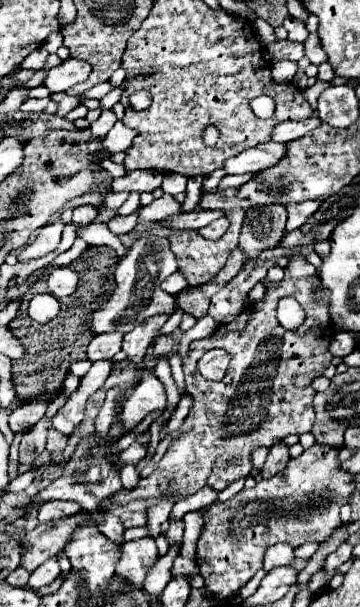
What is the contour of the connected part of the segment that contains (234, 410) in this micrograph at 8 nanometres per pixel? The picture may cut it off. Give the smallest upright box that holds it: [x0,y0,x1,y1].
[22,257,332,571]

